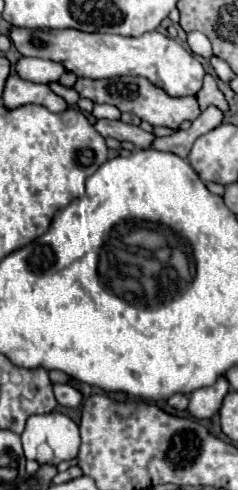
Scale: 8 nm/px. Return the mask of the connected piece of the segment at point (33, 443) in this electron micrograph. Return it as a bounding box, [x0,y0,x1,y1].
[22,412,80,464]

